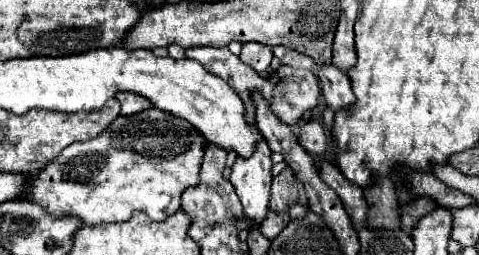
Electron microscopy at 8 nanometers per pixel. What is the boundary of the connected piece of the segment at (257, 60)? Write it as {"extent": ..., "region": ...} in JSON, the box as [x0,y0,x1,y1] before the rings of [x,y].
{"extent":[240,43,272,75],"region":[[[246,43],[242,45],[242,53],[240,53],[242,63],[250,65],[254,71],[258,71],[260,75],[264,75],[270,69],[270,61],[272,61],[272,49],[262,45],[262,43]]]}

